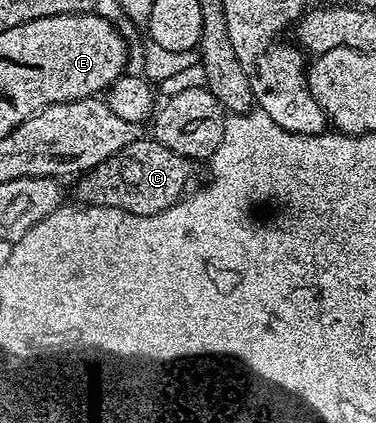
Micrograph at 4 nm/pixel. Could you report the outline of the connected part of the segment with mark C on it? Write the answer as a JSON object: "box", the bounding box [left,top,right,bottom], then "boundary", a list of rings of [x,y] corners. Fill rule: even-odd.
{"box":[75,137,193,215],"boundary":[[[141,137],[130,141],[114,157],[106,157],[97,167],[83,172],[75,180],[76,195],[80,198],[77,200],[89,207],[113,207],[131,215],[157,215],[185,198],[192,167],[193,160],[171,152],[153,137]]]}

